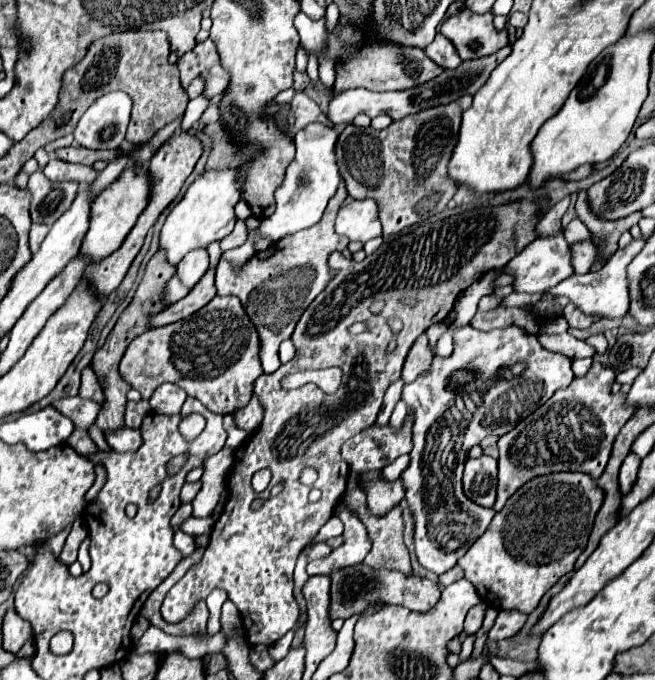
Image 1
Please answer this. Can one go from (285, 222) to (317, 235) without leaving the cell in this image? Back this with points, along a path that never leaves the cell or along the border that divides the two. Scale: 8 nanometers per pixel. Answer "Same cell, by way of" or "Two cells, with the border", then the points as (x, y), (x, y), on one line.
Two cells, with the border (273, 243), (293, 233), (298, 233), (300, 230), (316, 225), (321, 220), (328, 202), (338, 193), (340, 182), (343, 181)

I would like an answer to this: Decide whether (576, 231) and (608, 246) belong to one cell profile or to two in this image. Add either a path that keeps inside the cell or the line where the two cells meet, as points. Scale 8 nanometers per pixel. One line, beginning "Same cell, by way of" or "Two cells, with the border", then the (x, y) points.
Two cells, with the border (577, 217), (589, 228), (589, 231), (591, 231), (591, 233), (593, 234), (594, 239), (592, 240)

